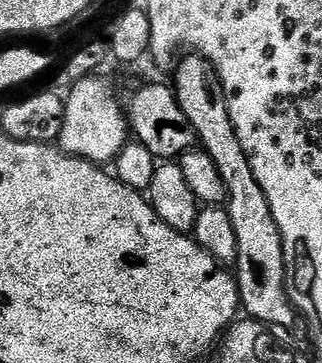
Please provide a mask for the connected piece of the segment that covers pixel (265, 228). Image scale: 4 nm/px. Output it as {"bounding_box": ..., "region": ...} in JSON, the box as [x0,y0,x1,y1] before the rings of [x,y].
{"bounding_box":[174,55,298,330],"region":[[[199,55],[181,56],[175,62],[175,69],[174,92],[178,103],[194,127],[199,148],[214,159],[214,167],[218,167],[218,175],[222,175],[222,183],[226,183],[226,208],[230,223],[234,223],[234,235],[238,238],[234,276],[243,312],[251,320],[261,321],[273,330],[292,329],[298,322],[298,314],[288,297],[282,235],[278,223],[274,223],[274,211],[270,211],[266,194],[262,187],[258,187],[258,179],[254,179],[246,151],[242,151],[242,143],[234,131],[224,84],[211,63]]]}

